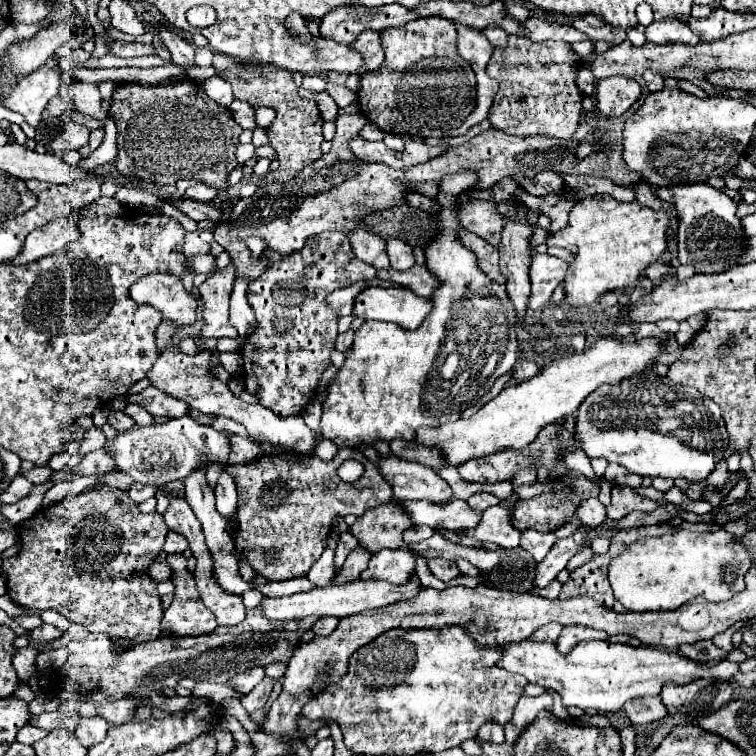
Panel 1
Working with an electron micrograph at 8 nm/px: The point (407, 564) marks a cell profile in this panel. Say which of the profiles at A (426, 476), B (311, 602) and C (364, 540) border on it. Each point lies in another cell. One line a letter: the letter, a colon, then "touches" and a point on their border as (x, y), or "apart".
A: apart
B: touches (387, 581)
C: touches (390, 548)

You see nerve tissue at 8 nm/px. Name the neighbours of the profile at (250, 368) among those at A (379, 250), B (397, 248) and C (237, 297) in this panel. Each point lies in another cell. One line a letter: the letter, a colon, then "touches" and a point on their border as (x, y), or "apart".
A: touches (358, 257)
B: apart
C: touches (252, 309)

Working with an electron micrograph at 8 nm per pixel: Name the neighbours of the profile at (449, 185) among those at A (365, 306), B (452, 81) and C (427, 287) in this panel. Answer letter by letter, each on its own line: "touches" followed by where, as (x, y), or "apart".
A: touches (400, 325)
B: apart
C: touches (435, 277)

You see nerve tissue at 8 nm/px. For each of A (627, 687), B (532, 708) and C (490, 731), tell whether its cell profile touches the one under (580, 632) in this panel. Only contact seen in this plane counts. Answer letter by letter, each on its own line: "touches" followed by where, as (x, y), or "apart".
A: touches (576, 645)
B: apart
C: apart

